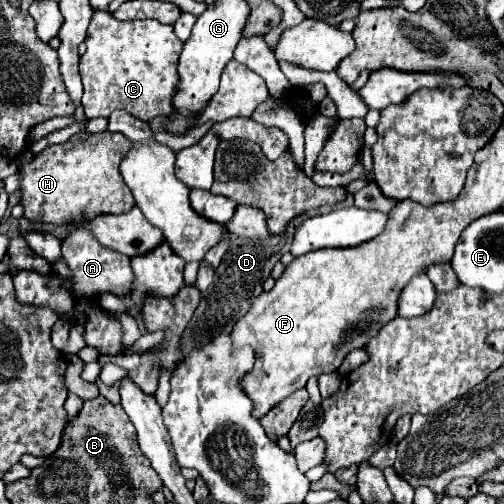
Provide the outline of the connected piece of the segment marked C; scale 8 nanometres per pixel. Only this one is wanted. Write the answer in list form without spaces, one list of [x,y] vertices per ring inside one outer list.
[[[96,10],[88,32],[86,32],[86,52],[80,56],[80,76],[84,84],[82,106],[86,118],[108,118],[112,110],[126,110],[128,114],[150,122],[156,116],[172,116],[176,108],[172,106],[172,98],[178,92],[178,56],[182,52],[182,40],[174,34],[174,26],[162,24],[156,20],[126,20],[120,22],[112,18],[110,12]]]

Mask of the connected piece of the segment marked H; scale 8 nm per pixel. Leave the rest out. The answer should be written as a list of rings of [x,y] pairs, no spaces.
[[[108,130],[100,134],[90,132],[78,132],[64,144],[54,144],[44,148],[30,164],[24,164],[22,170],[22,206],[24,216],[32,222],[52,222],[52,224],[68,224],[72,218],[78,218],[80,214],[88,214],[90,218],[98,214],[122,214],[134,208],[134,198],[130,188],[124,184],[124,178],[120,174],[120,162],[124,160],[124,154],[132,148],[132,142],[124,138],[124,134],[112,134]]]

